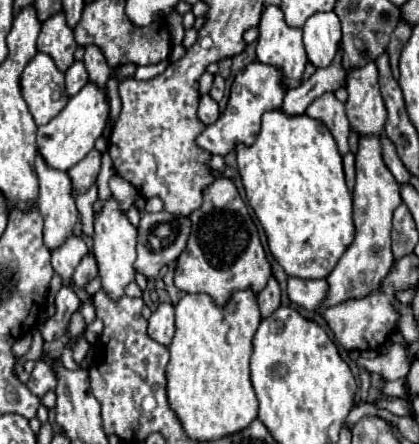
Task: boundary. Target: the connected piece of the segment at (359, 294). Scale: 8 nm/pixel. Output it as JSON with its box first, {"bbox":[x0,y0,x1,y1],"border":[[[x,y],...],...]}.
{"bbox":[320,134,402,312],"border":[[[380,134],[360,136],[358,152],[356,152],[356,186],[354,186],[354,224],[356,236],[350,248],[344,252],[334,272],[328,280],[328,298],[320,306],[320,312],[326,306],[334,306],[348,298],[364,298],[372,292],[378,292],[386,274],[392,268],[392,252],[390,252],[390,230],[392,230],[392,212],[402,204],[400,184],[388,170],[382,160],[382,138]]]}

